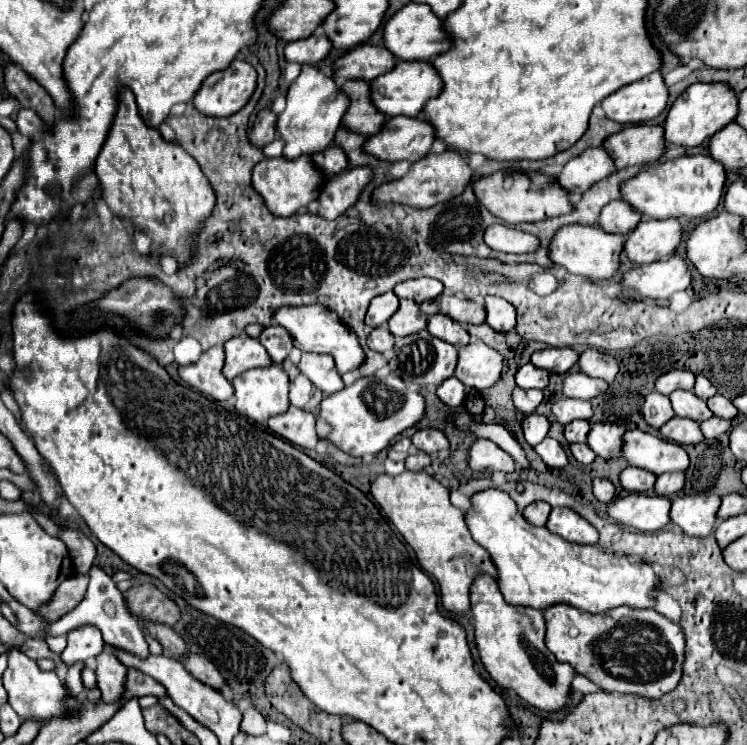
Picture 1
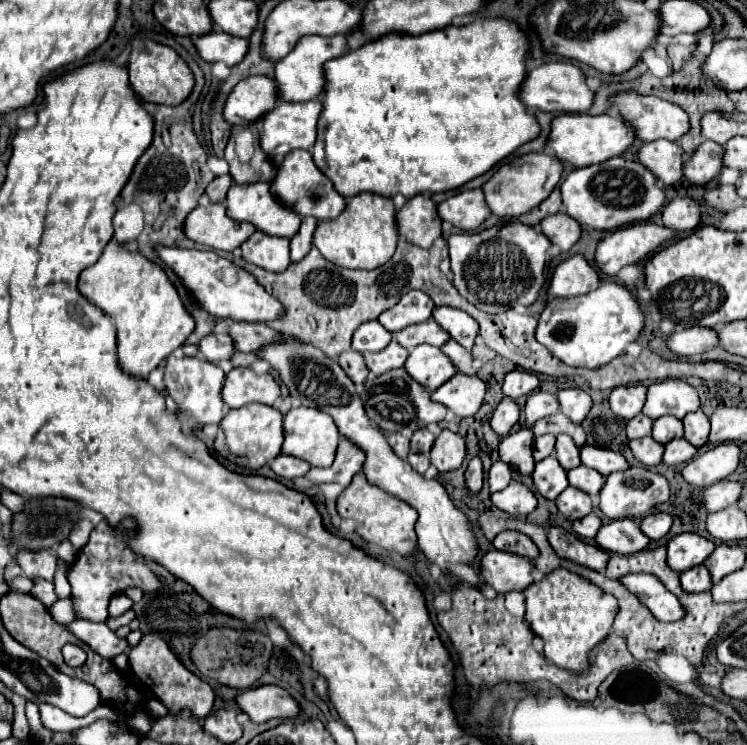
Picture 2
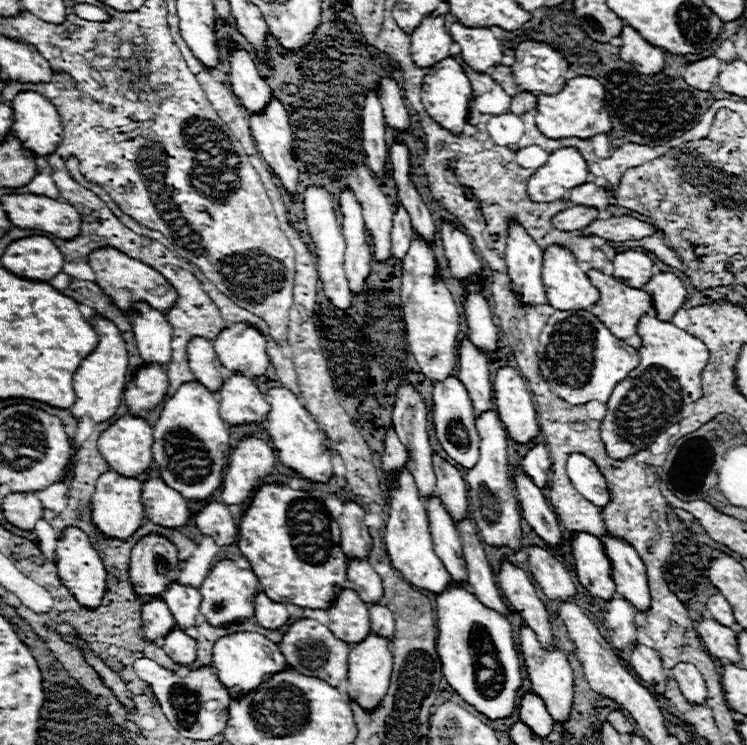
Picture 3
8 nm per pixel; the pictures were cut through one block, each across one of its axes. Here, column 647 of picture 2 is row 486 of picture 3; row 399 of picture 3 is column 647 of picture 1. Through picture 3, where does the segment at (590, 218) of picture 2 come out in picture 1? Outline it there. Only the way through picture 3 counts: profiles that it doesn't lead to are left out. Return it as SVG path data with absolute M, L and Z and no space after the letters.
M694 154L694 156L680 156L676 160L658 162L646 170L642 170L632 180L624 182L622 198L632 204L642 216L646 218L700 218L710 214L724 190L726 182L726 168L722 162L714 160L710 154Z

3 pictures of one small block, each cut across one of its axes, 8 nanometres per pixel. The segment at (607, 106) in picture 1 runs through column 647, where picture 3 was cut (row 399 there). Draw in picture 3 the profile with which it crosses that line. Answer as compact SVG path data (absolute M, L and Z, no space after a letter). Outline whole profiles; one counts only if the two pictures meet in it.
M96 316L92 320L92 328L98 332L98 346L96 350L80 364L78 372L74 374L74 390L76 390L76 402L72 408L72 416L74 418L84 418L88 416L94 424L106 422L110 420L118 406L120 406L120 398L126 386L126 370L128 370L128 352L126 352L126 342L120 336L118 328Z

